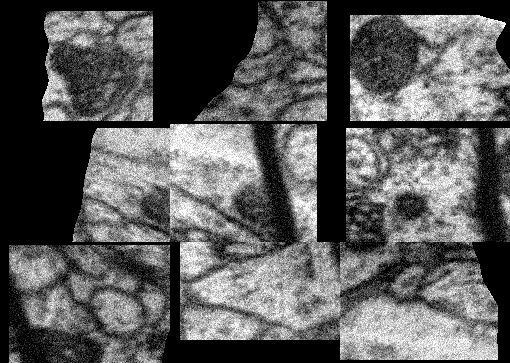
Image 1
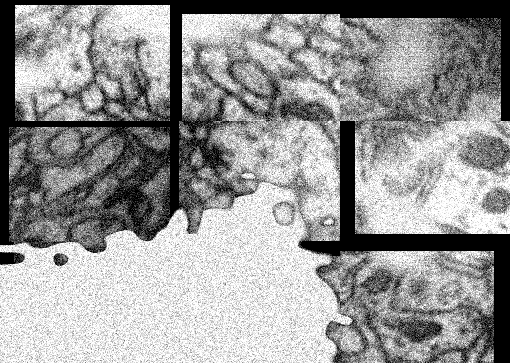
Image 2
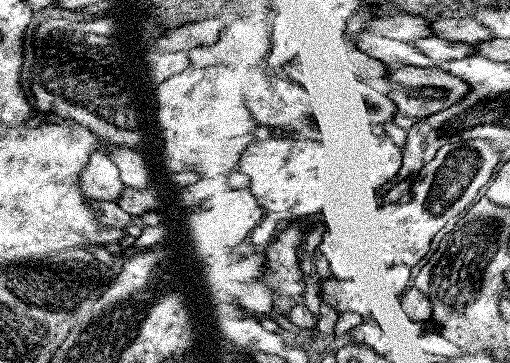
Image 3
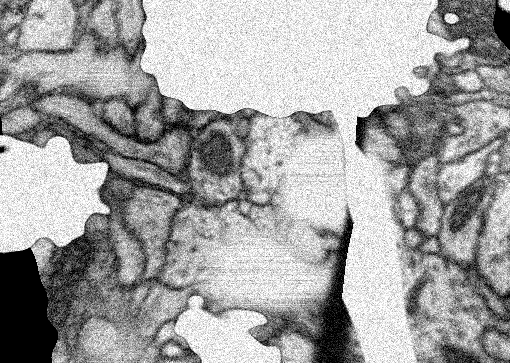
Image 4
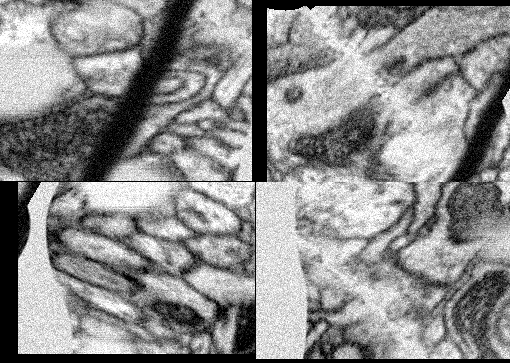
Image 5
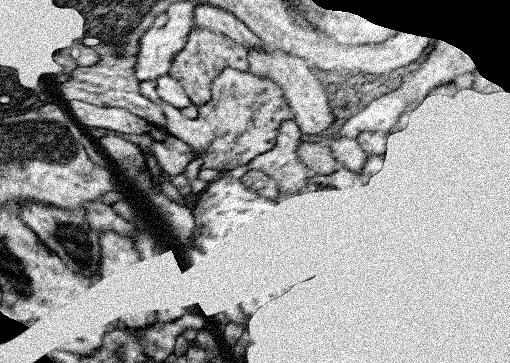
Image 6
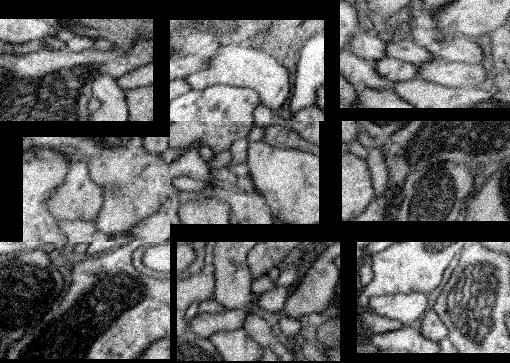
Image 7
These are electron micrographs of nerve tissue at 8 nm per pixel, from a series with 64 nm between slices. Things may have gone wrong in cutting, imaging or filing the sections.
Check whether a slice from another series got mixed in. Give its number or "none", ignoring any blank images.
1

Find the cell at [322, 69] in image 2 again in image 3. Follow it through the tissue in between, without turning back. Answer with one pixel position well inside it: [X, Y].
[441, 51]

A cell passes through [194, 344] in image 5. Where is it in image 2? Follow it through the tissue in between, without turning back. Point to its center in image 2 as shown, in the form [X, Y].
[332, 121]

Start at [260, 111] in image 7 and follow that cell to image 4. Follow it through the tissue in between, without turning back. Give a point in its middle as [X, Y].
[214, 178]

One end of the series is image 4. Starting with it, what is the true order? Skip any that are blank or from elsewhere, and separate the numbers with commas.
4, 3, 7, 6, 5, 2

